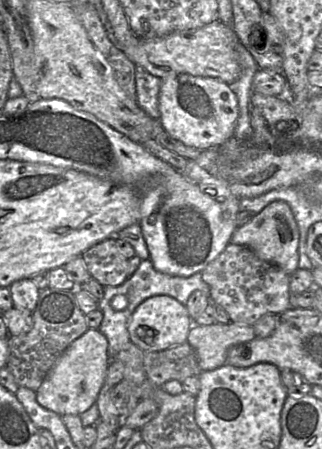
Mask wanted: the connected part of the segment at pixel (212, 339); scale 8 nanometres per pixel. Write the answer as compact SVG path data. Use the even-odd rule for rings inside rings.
M194 324L189 331L187 343L196 352L199 367L204 372L226 365L227 352L232 346L249 342L254 338L254 329L249 325Z

